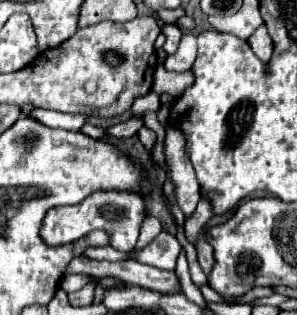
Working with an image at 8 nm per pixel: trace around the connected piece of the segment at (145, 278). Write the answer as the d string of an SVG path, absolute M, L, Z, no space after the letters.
M79 256L75 258L69 268L67 274L89 274L93 278L123 278L125 284L133 284L133 286L143 286L161 294L171 294L171 292L179 292L179 280L175 276L175 272L167 272L167 270L159 270L159 268L151 268L133 260L127 262L97 262L97 260L89 260L87 256Z

